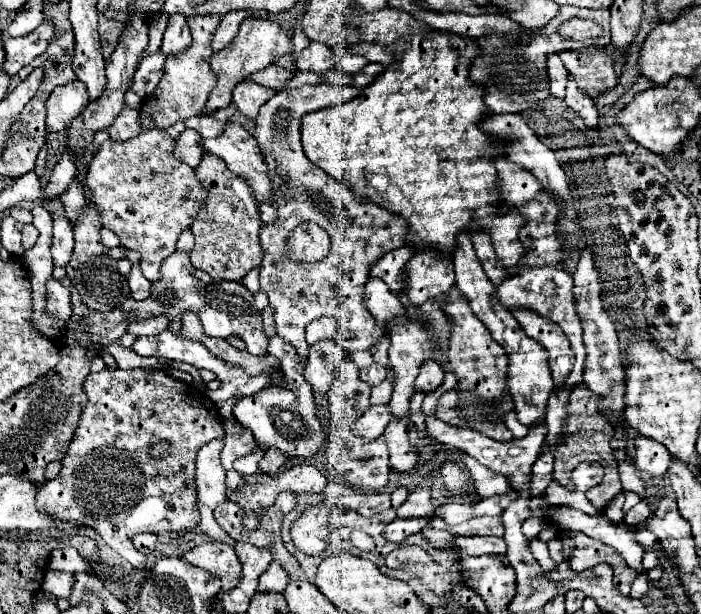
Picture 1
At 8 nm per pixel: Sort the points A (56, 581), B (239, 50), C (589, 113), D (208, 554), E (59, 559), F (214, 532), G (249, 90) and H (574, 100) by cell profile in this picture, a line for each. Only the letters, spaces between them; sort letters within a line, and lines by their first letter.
A
B
C H
D
E
F
G

